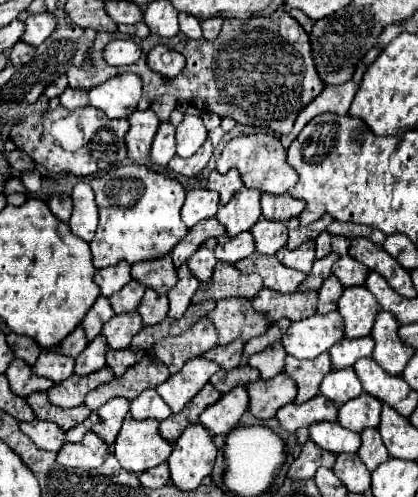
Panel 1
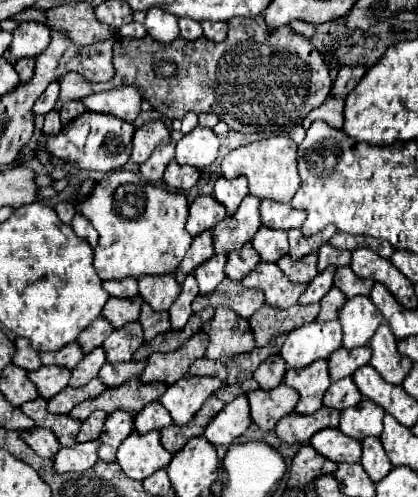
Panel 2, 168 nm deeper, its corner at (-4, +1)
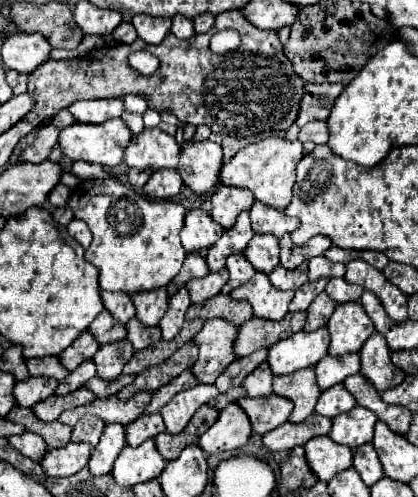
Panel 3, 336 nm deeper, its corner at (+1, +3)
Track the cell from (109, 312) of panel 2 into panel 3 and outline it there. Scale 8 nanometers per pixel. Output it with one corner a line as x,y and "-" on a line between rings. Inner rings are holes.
101,312
93,322
91,322
91,328
89,328
95,338
99,340
99,344
109,344
109,342
117,342
121,338
127,336
127,330
125,330
125,324
119,324
111,312

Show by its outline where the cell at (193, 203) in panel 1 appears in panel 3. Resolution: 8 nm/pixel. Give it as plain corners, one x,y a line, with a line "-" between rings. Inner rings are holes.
193,208
185,216
185,226
181,230
181,244
187,252
195,250
205,250
215,240
219,240
223,228
209,216
207,210
203,208

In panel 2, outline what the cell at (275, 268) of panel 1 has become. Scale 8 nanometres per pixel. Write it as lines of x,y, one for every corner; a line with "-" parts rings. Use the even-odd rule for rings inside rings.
260,262
256,270
252,270
252,274
242,280
242,286
262,290
266,296
266,304
284,310
298,302
300,294
306,290
308,284
290,282
276,264

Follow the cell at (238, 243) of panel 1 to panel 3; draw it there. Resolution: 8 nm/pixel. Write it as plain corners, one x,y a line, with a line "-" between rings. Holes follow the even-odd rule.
243,254
229,256
227,258
227,270
229,270
229,282
223,286
223,294
233,292
237,286
245,284
255,274
255,268
247,262
247,258

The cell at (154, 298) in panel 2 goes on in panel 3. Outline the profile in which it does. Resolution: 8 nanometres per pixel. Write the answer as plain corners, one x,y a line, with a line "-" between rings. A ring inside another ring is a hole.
159,288
153,292
133,292
131,300
137,308
137,316
139,320
143,320
145,326
157,326
157,322
161,320
161,316
167,310
167,290

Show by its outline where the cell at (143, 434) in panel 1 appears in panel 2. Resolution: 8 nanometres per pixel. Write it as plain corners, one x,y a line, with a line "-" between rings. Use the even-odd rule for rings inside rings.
152,430
144,436
130,434
120,450
118,450
118,464
122,472
132,480
146,480
156,470
162,470
170,464
172,454
160,444
160,432

